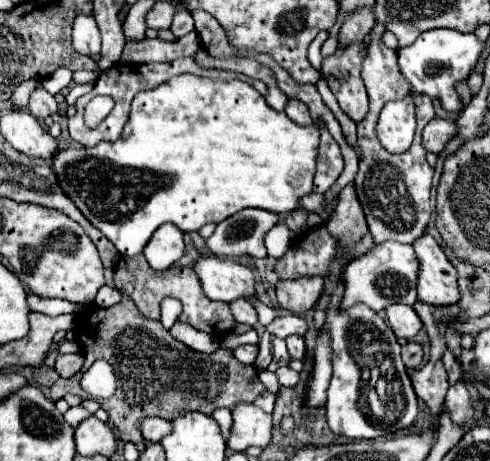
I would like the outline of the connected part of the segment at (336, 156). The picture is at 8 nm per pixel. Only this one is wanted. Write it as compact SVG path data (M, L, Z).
M322 125L318 127L322 131L322 137L320 137L320 149L318 149L318 171L314 177L314 191L326 193L334 185L334 181L340 177L344 169L344 161L340 155L338 143L330 137L326 127Z

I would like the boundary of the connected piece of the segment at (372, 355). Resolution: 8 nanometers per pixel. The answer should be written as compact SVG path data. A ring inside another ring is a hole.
M338 275L338 287L330 297L326 321L322 325L330 335L332 347L332 379L324 405L326 423L334 435L350 439L374 439L396 433L398 429L412 425L418 415L418 397L400 359L400 345L388 323L368 305L340 309L340 283L342 275Z

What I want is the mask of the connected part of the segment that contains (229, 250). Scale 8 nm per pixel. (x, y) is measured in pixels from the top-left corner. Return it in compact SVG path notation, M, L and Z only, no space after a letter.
M244 209L234 217L218 223L206 239L206 247L216 257L266 257L264 235L278 223L276 213L262 209Z

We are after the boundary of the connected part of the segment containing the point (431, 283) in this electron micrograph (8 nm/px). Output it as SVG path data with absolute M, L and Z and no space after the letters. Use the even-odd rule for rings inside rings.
M424 233L416 243L414 251L420 259L418 277L418 299L428 305L456 305L458 303L458 273L444 255L442 247Z

